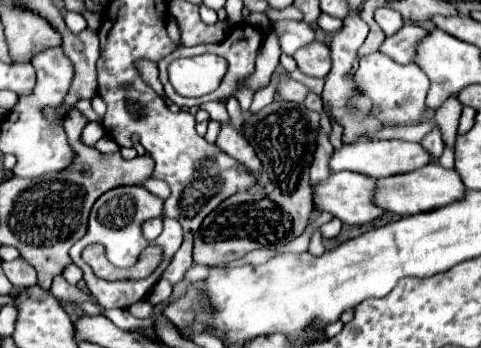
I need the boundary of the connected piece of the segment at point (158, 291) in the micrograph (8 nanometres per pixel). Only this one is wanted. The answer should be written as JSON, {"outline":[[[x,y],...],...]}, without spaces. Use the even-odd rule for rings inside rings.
{"outline":[[[159,279],[159,283],[155,283],[155,287],[151,289],[151,295],[147,295],[147,301],[157,305],[165,301],[169,295],[171,295],[171,283],[167,283],[165,279]]]}

